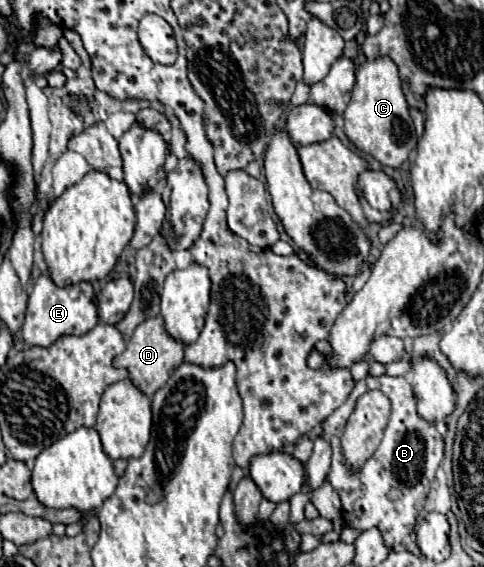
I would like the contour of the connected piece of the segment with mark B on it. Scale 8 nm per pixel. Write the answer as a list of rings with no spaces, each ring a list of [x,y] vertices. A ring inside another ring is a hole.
[[[366,376],[360,380],[348,400],[324,420],[324,434],[322,434],[330,444],[332,444],[332,468],[328,472],[330,484],[338,490],[340,500],[342,500],[342,512],[344,512],[344,522],[352,528],[358,530],[368,530],[368,528],[380,528],[384,542],[392,548],[404,540],[406,534],[414,530],[416,518],[418,518],[418,508],[426,500],[426,484],[434,480],[436,468],[440,466],[444,458],[444,440],[438,434],[434,424],[428,424],[420,420],[416,412],[416,400],[412,394],[412,384],[406,378],[390,378],[390,376],[380,376],[372,378]],[[368,390],[380,390],[390,398],[392,410],[388,418],[388,426],[384,428],[384,438],[376,452],[364,462],[364,466],[352,470],[342,454],[342,432],[348,422],[348,416],[356,408],[356,400],[364,396]],[[396,490],[396,496],[390,498],[390,492]]]

